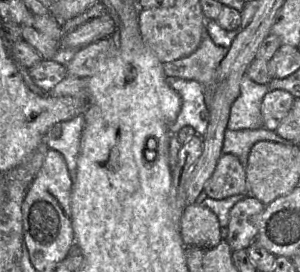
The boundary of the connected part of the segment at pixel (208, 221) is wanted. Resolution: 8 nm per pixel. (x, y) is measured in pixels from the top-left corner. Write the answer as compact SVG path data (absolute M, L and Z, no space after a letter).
M186 204L180 219L180 235L185 247L211 249L222 241L216 215L207 207Z

